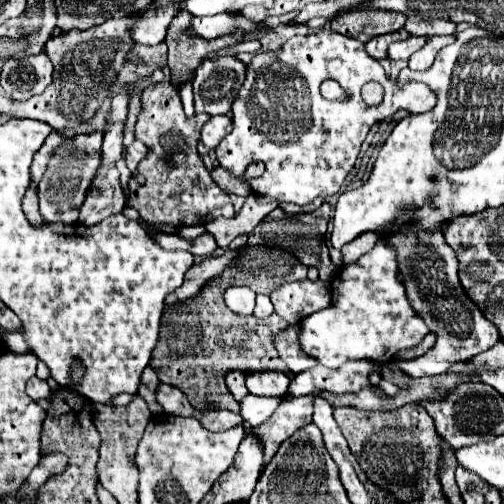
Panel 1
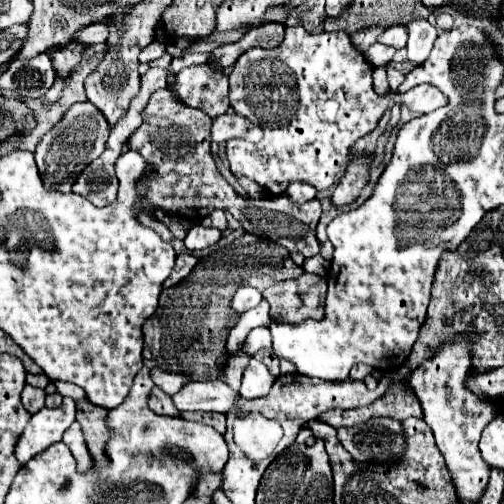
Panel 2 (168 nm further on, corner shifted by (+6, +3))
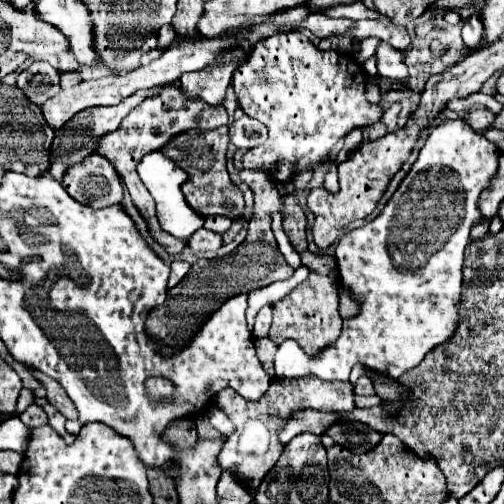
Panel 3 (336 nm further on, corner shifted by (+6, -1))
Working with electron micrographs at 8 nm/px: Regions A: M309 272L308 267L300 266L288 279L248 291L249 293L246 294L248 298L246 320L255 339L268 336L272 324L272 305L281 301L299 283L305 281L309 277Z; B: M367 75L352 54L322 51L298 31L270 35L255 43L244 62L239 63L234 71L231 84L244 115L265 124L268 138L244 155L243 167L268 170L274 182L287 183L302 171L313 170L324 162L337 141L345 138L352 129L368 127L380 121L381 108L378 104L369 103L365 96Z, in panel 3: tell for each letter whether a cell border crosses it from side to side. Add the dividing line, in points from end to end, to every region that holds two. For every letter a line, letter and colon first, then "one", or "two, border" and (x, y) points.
A: two, border (271, 306), (265, 305), (255, 315), (251, 329)
B: one

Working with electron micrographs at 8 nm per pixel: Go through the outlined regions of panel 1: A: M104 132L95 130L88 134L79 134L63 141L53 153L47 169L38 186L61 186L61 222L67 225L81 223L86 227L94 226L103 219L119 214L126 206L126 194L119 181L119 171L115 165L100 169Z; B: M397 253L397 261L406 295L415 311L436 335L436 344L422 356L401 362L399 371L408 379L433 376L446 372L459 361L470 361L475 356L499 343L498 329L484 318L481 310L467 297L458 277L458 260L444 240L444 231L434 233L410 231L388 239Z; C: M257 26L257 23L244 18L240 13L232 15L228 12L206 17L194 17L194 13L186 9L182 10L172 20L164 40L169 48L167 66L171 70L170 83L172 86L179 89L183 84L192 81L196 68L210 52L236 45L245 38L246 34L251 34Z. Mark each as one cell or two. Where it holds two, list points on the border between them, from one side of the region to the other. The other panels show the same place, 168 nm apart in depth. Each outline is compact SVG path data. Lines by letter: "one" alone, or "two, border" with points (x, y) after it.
A: two, border (99, 170), (92, 177), (91, 186), (87, 190), (86, 196), (79, 208), (78, 222)
B: one
C: two, border (194, 17), (190, 30), (206, 39), (238, 29), (247, 33)

